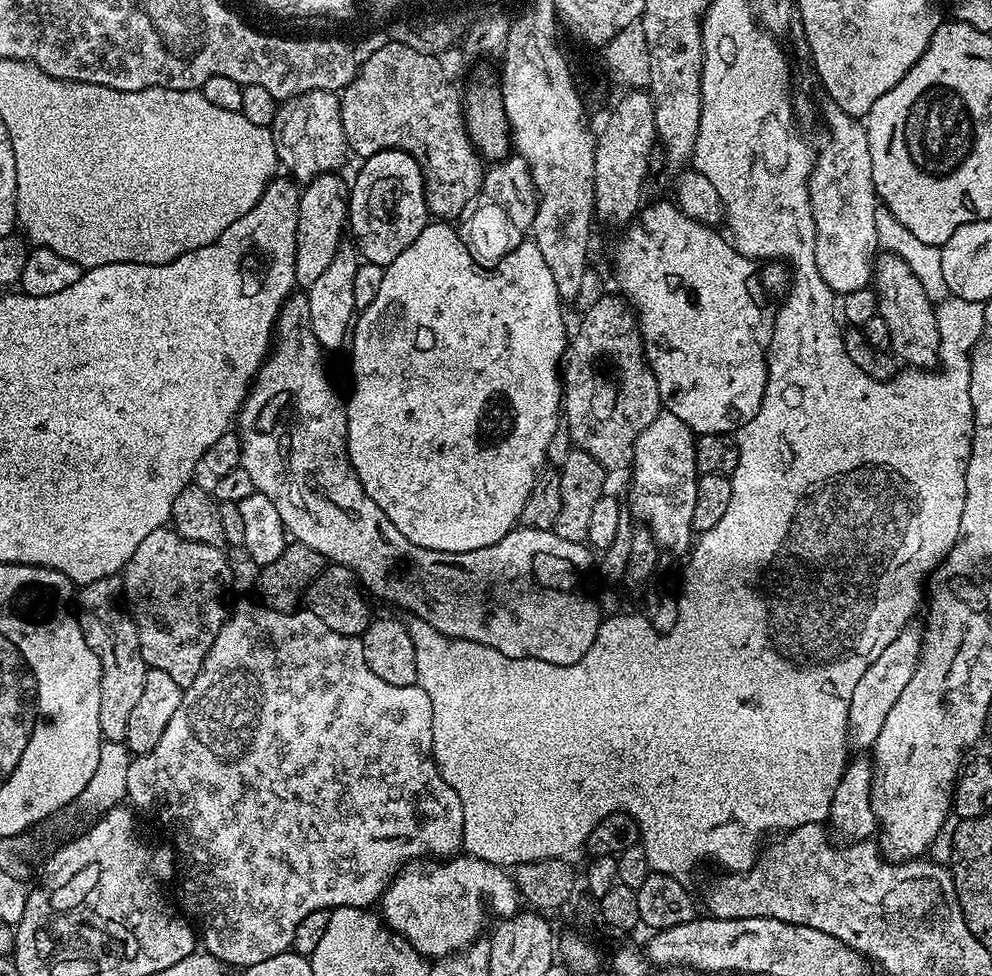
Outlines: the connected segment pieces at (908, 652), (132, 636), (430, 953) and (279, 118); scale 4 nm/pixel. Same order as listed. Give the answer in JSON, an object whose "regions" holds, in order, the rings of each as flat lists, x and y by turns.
{"regions":[[[909,622,905,628,870,662,866,674,858,680,858,686,854,686,854,698,850,698,850,710,848,711,848,739,851,747,856,750,871,749,872,743,878,738,878,730,882,730,882,722,886,720,886,714,890,714,891,707,898,700,902,690,906,690,906,682,916,669,916,663,920,661,920,645,922,643,922,628,919,623]],[[119,575,98,578,98,582,83,585,78,592,78,619,86,638,86,646,94,650,100,663,100,705,98,726,105,741,123,742,130,713,142,699,142,686,146,686,149,667,138,646,138,630,132,621,122,595,124,581]],[[457,854,447,862,436,862,432,869,408,866,393,876,392,883,384,891,382,919,389,928,406,937,425,958,443,958,463,952,473,944,484,928,484,900,497,912,497,917,515,916,518,911,518,893,511,875,505,869,488,864,467,854]],[[308,91,292,96,276,109,275,122,270,129,276,137,276,152,279,163,289,171,294,180,305,184,313,178,339,171,350,154,342,130,339,95,328,91]]]}

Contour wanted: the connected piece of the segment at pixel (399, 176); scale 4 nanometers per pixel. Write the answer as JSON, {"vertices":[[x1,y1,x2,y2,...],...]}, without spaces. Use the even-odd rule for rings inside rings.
{"vertices":[[387,148,385,152,376,152,363,161,360,173,356,176,356,181,350,184,348,194,348,224,350,232,356,235,354,241,359,255,367,263,383,264,387,266,422,234,424,227,430,223,430,213,424,201,424,179,422,170,418,162,410,154,406,154,397,148]]}

